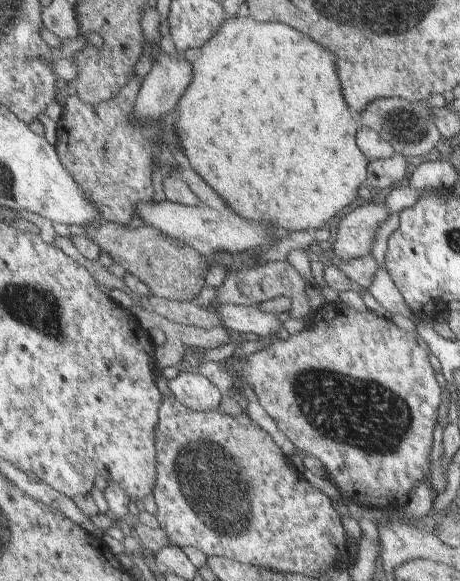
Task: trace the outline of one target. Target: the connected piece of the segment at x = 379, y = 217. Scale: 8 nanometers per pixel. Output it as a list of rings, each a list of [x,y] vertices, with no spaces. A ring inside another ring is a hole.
[[[374,200],[355,208],[338,221],[332,251],[338,260],[352,262],[364,258],[372,252],[378,238],[378,228],[390,218],[390,208],[386,202]]]

